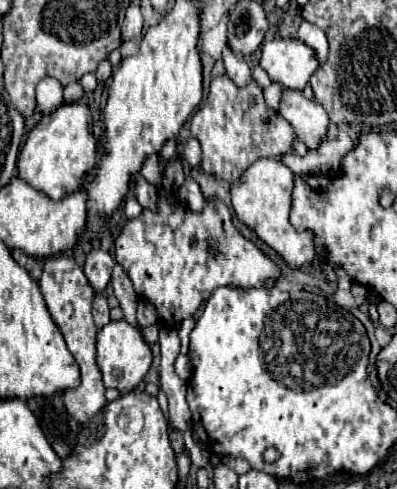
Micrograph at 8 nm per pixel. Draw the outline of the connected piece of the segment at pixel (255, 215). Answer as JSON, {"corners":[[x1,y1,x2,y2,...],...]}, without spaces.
{"corners":[[256,160,232,186,232,208,242,224,256,232,272,250,276,250,290,268,300,268,314,260,312,232,296,232,288,220,292,204,292,170,278,160]]}

